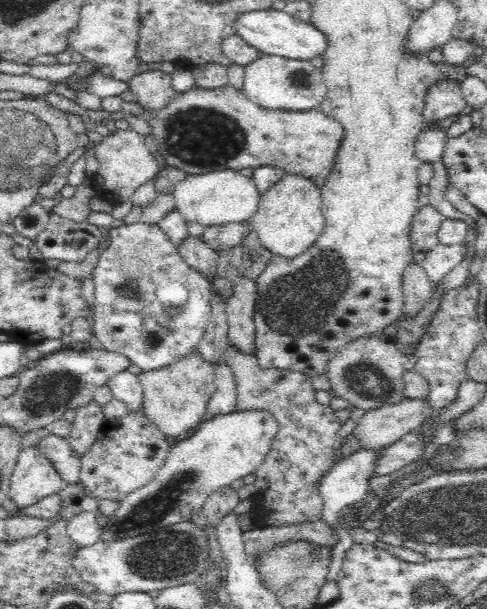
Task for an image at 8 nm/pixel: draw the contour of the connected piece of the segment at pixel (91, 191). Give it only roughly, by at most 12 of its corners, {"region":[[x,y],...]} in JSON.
{"region":[[91,177],[76,188],[72,198],[51,208],[55,214],[77,223],[91,212],[89,200],[97,192]]}

